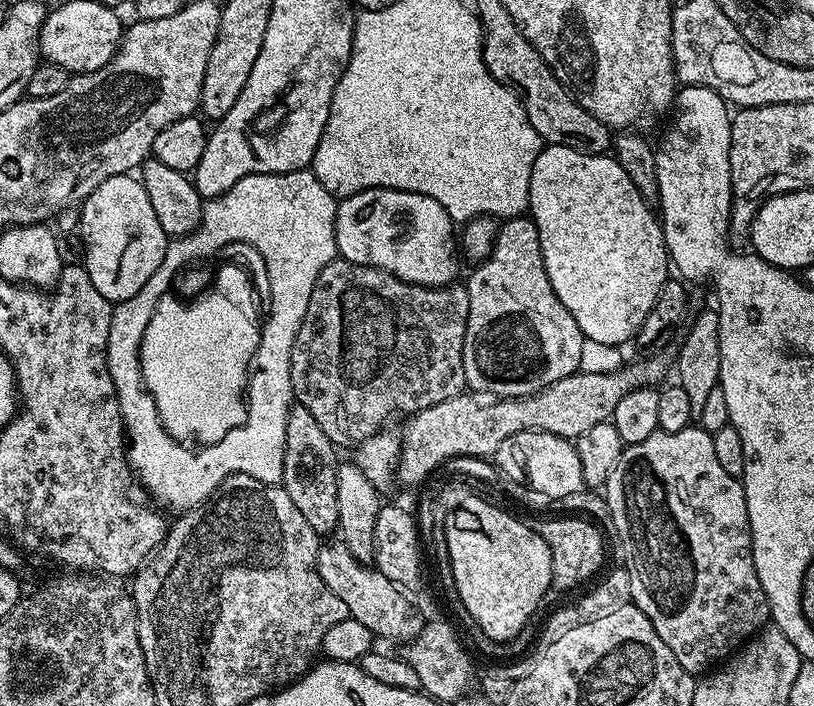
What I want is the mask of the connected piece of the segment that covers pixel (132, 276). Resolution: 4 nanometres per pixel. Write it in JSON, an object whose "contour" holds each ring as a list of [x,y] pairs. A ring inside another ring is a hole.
{"contour":[[[132,174],[106,178],[84,197],[79,208],[80,240],[84,243],[82,263],[86,274],[90,274],[90,282],[107,300],[134,298],[150,282],[150,274],[162,266],[170,239],[150,206],[143,182]]]}

